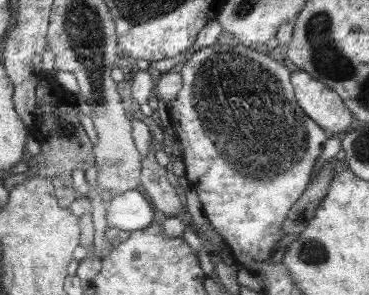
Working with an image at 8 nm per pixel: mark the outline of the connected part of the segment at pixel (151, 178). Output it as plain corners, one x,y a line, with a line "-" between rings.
151,145
149,147
149,153
142,159
140,190
149,199
159,218
180,215
182,205
174,191
175,187
166,180
166,168
156,163
155,151

